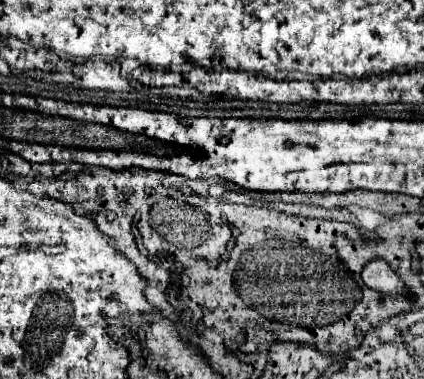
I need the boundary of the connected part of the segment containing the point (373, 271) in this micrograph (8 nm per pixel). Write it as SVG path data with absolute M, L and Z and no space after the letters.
M374 258L370 262L366 262L364 270L362 270L362 280L366 286L380 290L380 292L400 292L402 280L394 274L394 270L388 266L386 260Z

